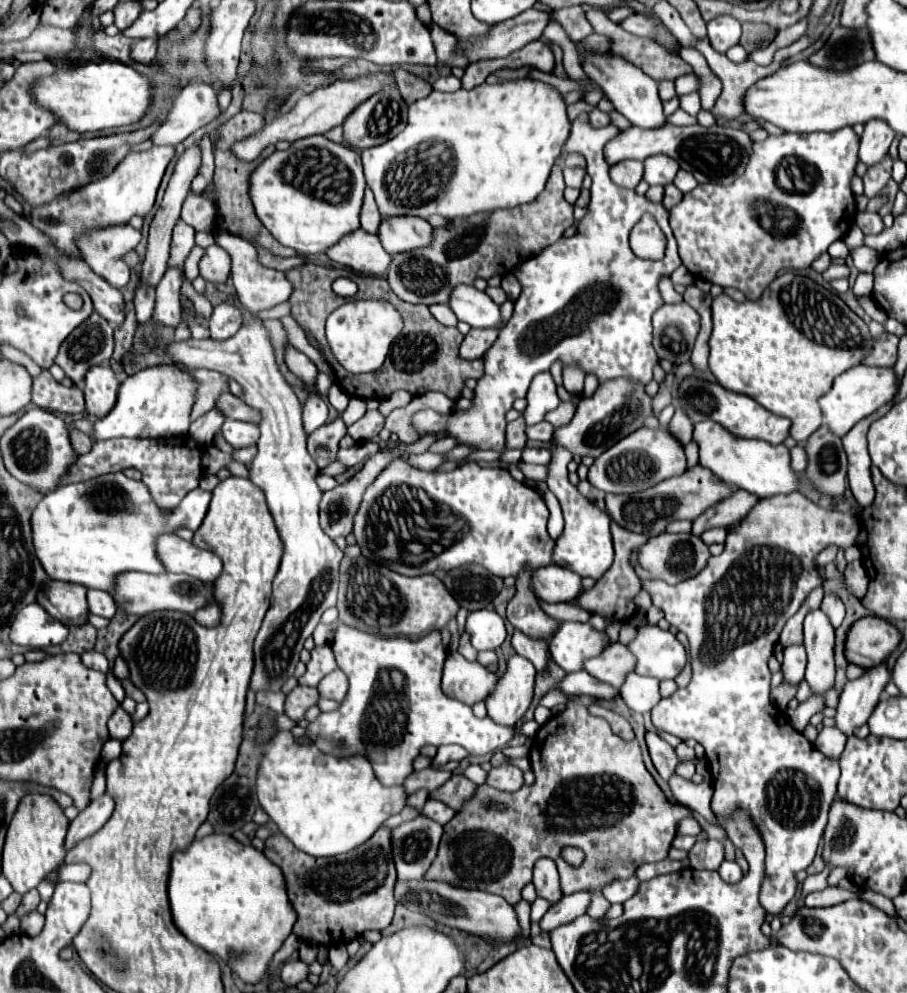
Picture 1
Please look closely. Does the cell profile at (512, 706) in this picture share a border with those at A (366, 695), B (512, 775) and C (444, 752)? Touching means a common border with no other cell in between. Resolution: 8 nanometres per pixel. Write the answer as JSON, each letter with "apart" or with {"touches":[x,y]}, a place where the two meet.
{"A":{"touches":[499,724]},"B":"apart","C":"apart"}

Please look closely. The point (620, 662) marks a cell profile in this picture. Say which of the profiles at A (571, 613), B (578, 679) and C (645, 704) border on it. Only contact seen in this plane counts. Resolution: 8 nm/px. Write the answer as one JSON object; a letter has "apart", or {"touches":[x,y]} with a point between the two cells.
{"A":"apart","B":{"touches":[600,680]},"C":{"touches":[625,677]}}

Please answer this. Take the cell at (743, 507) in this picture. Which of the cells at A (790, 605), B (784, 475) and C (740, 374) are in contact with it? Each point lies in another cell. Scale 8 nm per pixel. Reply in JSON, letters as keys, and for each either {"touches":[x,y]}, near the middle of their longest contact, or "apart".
{"A":{"touches":[748,512]},"B":{"touches":[749,492]},"C":"apart"}

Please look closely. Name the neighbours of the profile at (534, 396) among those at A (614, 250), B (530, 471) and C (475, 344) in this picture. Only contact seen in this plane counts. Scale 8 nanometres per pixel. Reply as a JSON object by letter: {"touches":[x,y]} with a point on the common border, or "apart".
{"A":{"touches":[533,378]},"B":"apart","C":"apart"}

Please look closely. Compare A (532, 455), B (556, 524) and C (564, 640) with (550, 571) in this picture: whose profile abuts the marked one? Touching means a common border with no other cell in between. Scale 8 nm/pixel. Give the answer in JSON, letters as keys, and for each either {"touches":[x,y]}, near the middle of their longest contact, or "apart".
{"A":"apart","B":"apart","C":"apart"}

